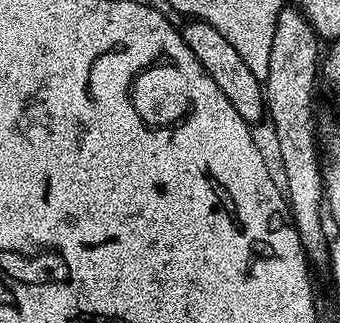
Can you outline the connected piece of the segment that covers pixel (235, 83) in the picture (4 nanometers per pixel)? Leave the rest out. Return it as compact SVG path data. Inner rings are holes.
M201 21L187 23L190 24L181 28L182 40L186 42L188 49L192 49L196 61L200 61L208 77L212 77L212 81L220 85L220 93L228 97L232 109L236 109L236 113L240 113L240 117L244 117L244 121L251 125L257 125L261 119L265 120L266 92L263 80L258 79L256 73L252 73L252 69L248 69L248 65L240 58L238 50L221 35L220 29L212 29L212 25Z

